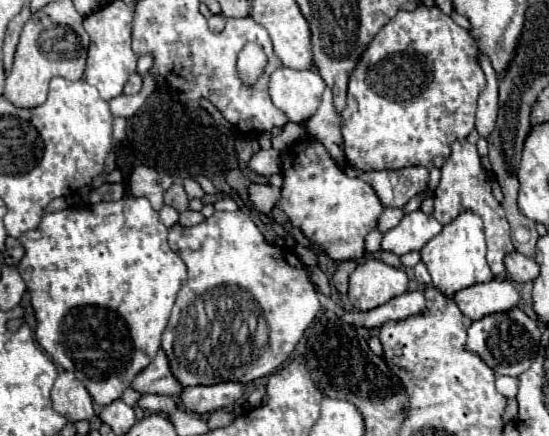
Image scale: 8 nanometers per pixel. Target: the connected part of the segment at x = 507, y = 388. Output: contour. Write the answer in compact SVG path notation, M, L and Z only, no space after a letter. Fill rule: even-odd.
M497 377L497 391L503 395L515 395L515 385L517 381L513 377Z

